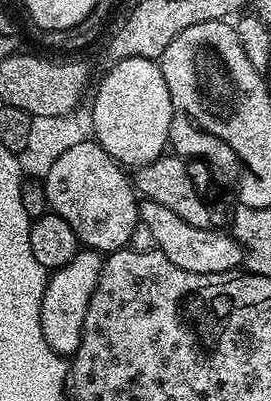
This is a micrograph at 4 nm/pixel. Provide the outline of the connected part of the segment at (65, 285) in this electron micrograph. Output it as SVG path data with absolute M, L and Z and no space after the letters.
M84 248L65 267L54 270L47 278L47 286L41 299L41 331L45 335L45 343L53 352L60 355L73 355L81 343L85 315L89 311L89 299L99 282L99 276L103 270L104 258L94 249Z

